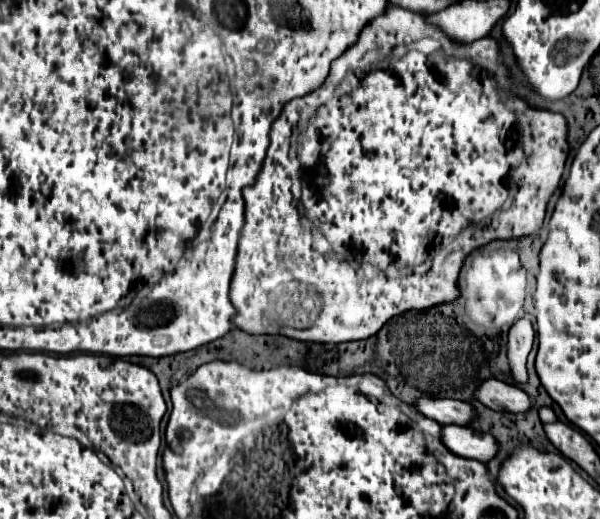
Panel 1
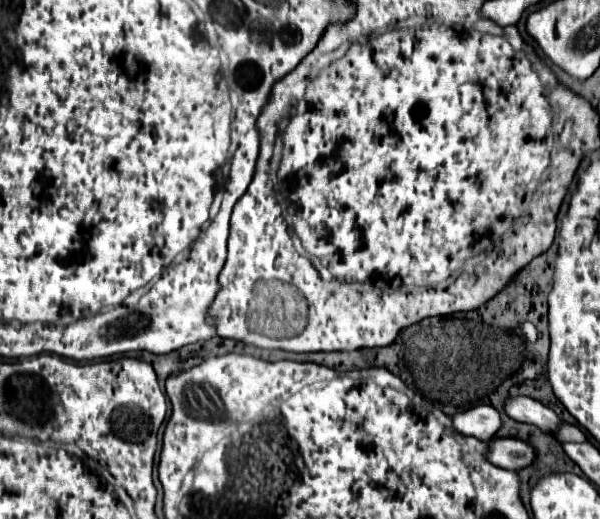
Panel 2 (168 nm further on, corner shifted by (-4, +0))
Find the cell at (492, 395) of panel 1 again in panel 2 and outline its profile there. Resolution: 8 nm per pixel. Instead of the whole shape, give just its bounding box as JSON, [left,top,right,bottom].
[505,396,561,434]

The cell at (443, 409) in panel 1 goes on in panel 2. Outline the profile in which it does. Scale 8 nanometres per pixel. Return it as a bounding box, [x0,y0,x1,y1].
[453,406,501,440]

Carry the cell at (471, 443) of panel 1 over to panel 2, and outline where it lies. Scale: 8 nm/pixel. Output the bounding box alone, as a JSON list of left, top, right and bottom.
[489,438,535,470]

